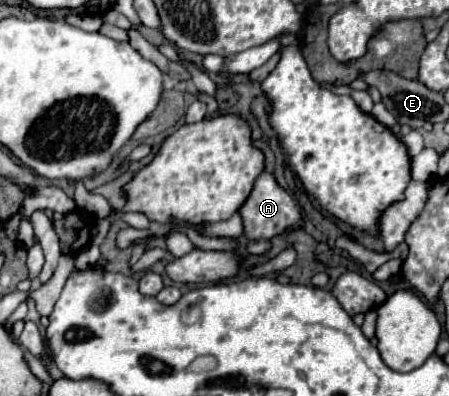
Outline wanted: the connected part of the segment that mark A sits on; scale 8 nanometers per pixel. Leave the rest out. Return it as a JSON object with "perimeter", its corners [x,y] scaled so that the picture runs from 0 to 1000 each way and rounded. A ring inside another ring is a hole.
{"perimeter":[[[592,432],[570,452],[557,497],[552,497],[548,513],[535,523],[535,543],[539,543],[539,553],[543,553],[543,593],[561,604],[561,619],[552,624],[552,634],[566,639],[566,644],[579,644],[579,639],[588,639],[588,634],[601,624],[601,598],[628,588],[637,573],[664,578],[664,573],[673,568],[668,523],[664,523],[659,508],[615,462],[610,442],[592,437]]]}

